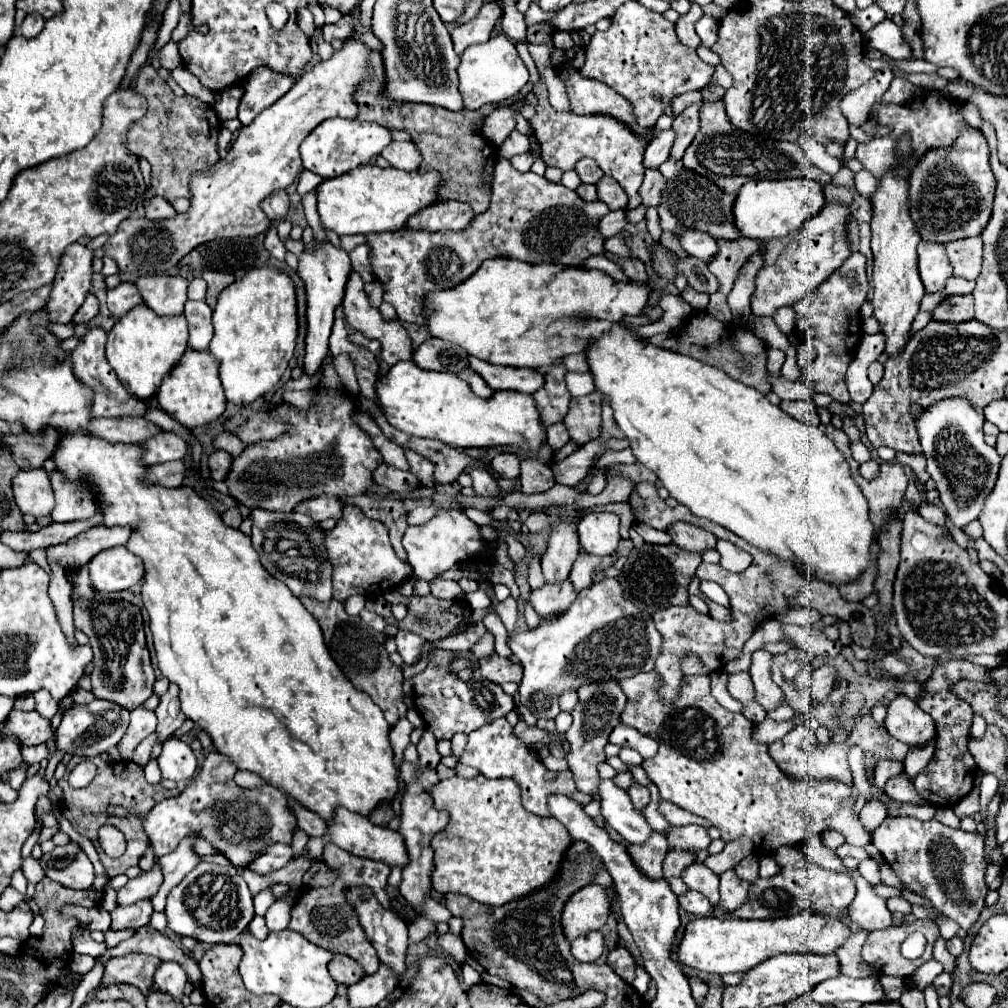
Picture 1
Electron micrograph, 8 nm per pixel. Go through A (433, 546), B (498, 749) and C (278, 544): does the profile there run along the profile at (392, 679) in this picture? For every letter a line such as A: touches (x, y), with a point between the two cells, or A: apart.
A: apart
B: apart
C: touches (314, 599)

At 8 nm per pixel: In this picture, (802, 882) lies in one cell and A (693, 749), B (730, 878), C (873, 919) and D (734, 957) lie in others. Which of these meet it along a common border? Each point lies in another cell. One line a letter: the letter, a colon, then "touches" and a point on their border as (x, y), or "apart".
A: touches (785, 845)
B: touches (746, 899)
C: touches (854, 896)
D: touches (785, 916)

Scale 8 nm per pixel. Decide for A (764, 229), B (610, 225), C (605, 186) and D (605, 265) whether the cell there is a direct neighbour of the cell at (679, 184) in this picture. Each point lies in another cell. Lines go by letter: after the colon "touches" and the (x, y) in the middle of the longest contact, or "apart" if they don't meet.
A: touches (733, 217)
B: apart
C: apart
D: apart

